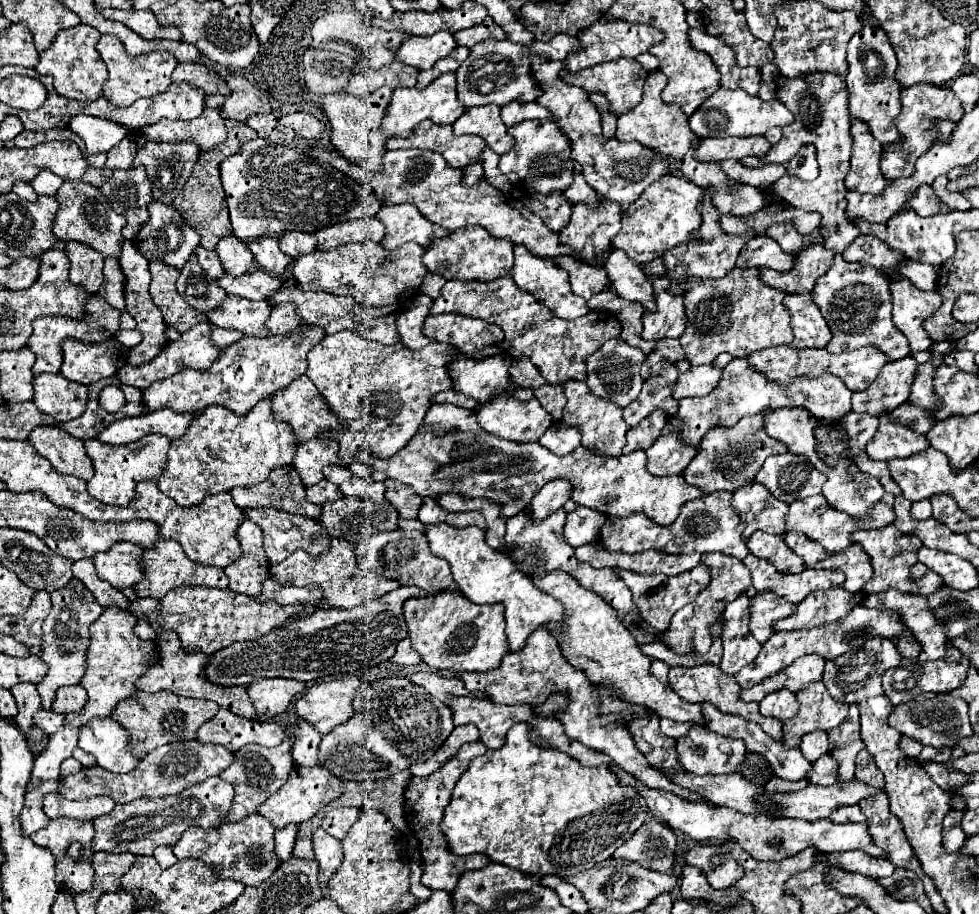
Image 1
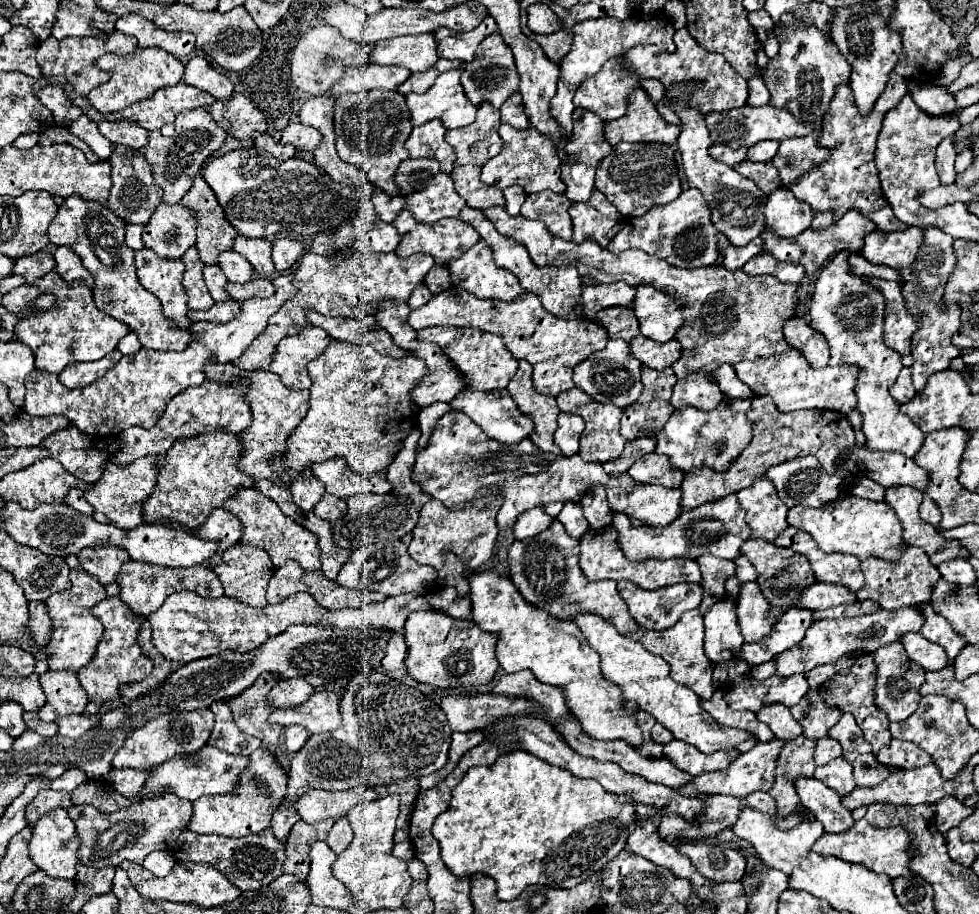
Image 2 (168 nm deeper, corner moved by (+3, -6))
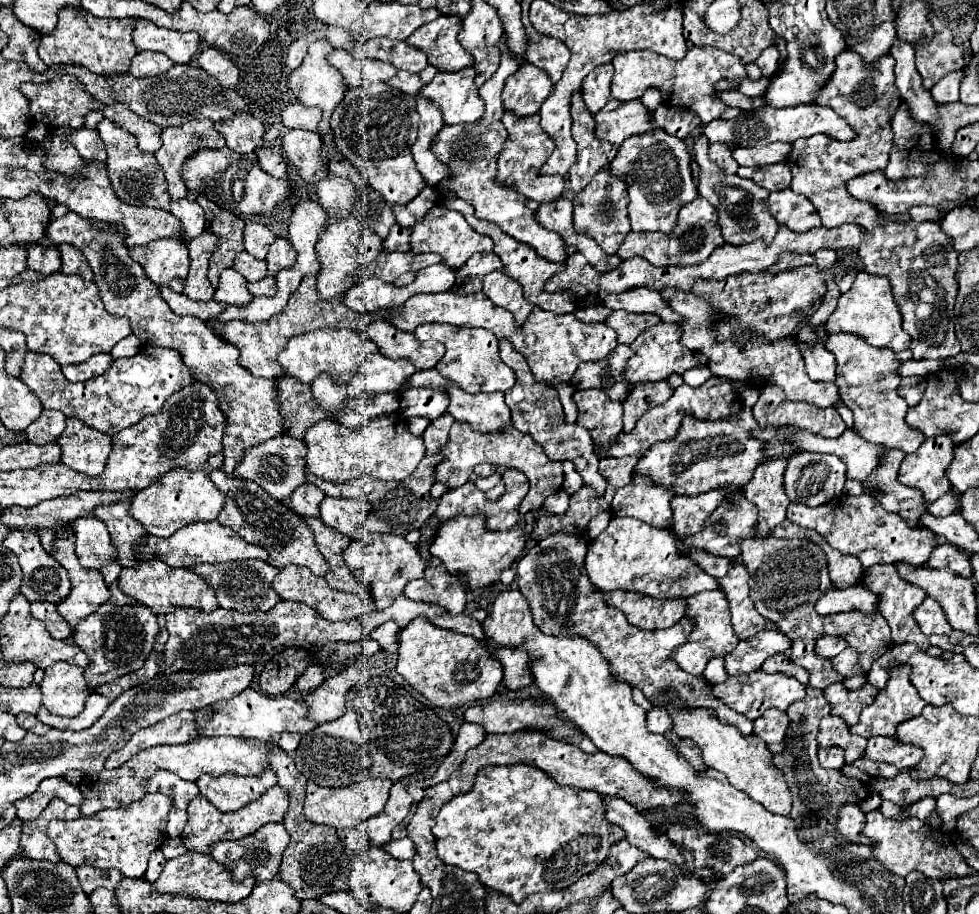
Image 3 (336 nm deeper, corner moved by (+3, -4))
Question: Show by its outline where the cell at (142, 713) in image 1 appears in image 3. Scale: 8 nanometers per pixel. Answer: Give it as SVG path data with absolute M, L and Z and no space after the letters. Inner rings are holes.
M183 710L177 712L165 720L161 720L155 726L149 726L145 730L139 730L131 736L131 740L117 752L113 752L107 762L105 768L119 768L121 764L125 764L131 756L139 754L141 750L147 750L151 746L161 746L161 744L185 744L197 738L197 728L195 728L195 718L193 712Z

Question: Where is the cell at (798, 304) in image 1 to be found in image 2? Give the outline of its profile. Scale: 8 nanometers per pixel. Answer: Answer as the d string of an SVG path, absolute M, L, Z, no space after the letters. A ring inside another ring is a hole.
M795 314L793 318L789 318L789 322L785 322L783 326L783 334L789 346L799 350L809 360L811 366L815 368L827 366L829 346L825 342L825 336L817 334L817 330L813 330L803 316Z

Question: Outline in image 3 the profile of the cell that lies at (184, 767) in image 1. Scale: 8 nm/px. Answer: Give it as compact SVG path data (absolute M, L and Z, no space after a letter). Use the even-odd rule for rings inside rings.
M271 768L265 770L263 776L237 776L237 774L225 774L219 778L203 774L197 780L201 796L205 796L217 810L221 812L235 812L253 800L257 796L265 794L271 786L277 784L277 776Z

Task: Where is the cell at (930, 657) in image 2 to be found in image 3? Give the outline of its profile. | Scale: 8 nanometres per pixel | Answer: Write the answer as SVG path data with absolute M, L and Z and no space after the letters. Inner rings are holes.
M879 564L879 566L873 566L873 568L867 568L863 572L863 578L861 578L863 586L867 590L871 590L873 594L879 596L879 608L881 608L881 614L883 618L887 620L889 628L891 628L891 638L895 644L905 644L905 642L915 642L923 652L929 650L929 638L921 632L919 624L913 620L913 608L917 608L917 604L921 604L925 600L925 592L905 580L901 580L899 572L897 572L897 566L895 564Z

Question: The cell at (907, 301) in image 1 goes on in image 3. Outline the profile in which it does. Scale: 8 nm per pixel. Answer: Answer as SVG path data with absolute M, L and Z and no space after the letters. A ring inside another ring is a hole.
M859 272L853 280L853 286L845 294L839 296L837 310L825 322L825 332L827 334L837 334L837 332L855 334L871 346L891 348L895 352L901 352L909 348L911 344L909 334L903 332L901 328L901 314L897 304L893 302L889 280L885 276L873 276L867 272Z

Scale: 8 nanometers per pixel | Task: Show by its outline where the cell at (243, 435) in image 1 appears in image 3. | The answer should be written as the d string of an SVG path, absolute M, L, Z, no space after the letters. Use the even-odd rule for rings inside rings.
M215 454L209 458L203 470L199 472L187 472L183 468L175 468L161 476L157 484L147 486L145 490L139 490L129 506L129 516L139 520L143 528L159 538L167 538L179 528L185 528L193 522L209 522L215 520L225 504L225 494L215 488L215 484L209 480L209 472L213 468L223 466L223 456Z

